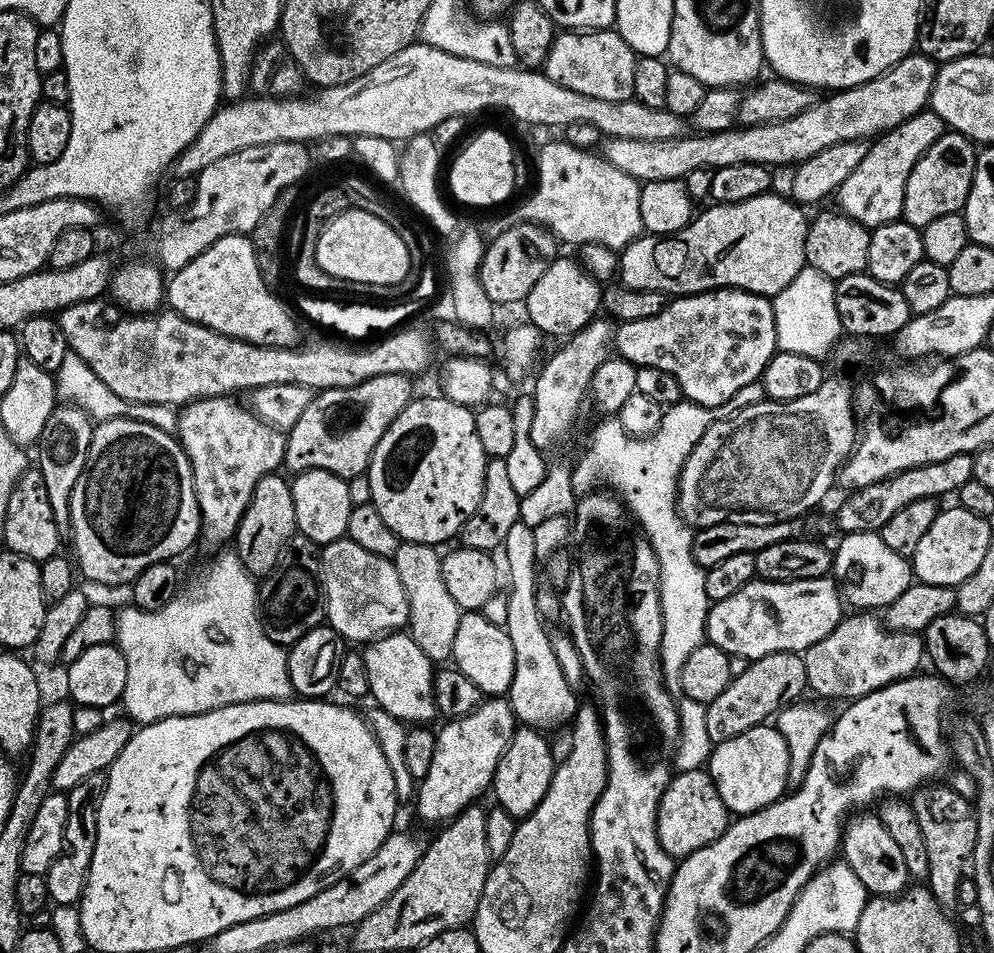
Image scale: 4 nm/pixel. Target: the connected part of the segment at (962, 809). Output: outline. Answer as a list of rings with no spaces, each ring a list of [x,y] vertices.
[[[934,782],[916,789],[910,796],[910,805],[924,837],[928,857],[929,874],[926,887],[945,910],[958,904],[958,882],[966,875],[965,868],[972,857],[977,842],[977,818],[975,807],[951,785]]]

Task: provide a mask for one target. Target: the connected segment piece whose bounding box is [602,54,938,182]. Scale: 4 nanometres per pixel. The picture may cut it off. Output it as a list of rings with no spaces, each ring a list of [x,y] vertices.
[[[909,54],[880,76],[859,84],[853,88],[842,88],[833,91],[825,100],[814,102],[811,107],[798,114],[798,118],[790,118],[786,122],[777,124],[763,124],[746,128],[736,126],[726,132],[711,134],[685,134],[674,140],[662,142],[642,142],[638,138],[608,138],[603,141],[602,155],[618,170],[630,174],[641,182],[646,180],[684,180],[685,176],[698,167],[718,169],[722,166],[734,166],[742,162],[763,164],[765,166],[792,166],[797,162],[810,158],[838,142],[847,140],[868,140],[879,134],[890,131],[894,126],[906,122],[912,116],[925,111],[932,99],[932,87],[936,81],[937,61],[929,56]]]

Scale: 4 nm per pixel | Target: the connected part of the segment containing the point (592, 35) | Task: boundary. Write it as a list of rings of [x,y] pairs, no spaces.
[[[615,30],[603,32],[561,31],[550,46],[550,54],[542,69],[558,86],[586,94],[586,98],[606,98],[606,102],[622,102],[634,97],[634,70],[638,54]]]

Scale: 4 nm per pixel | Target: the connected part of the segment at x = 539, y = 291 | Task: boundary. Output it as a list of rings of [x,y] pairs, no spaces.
[[[563,254],[557,255],[549,263],[547,270],[534,282],[534,290],[522,302],[522,308],[528,311],[527,323],[545,337],[560,336],[567,338],[582,331],[586,325],[597,319],[599,308],[602,308],[602,288],[591,276],[579,259]]]

